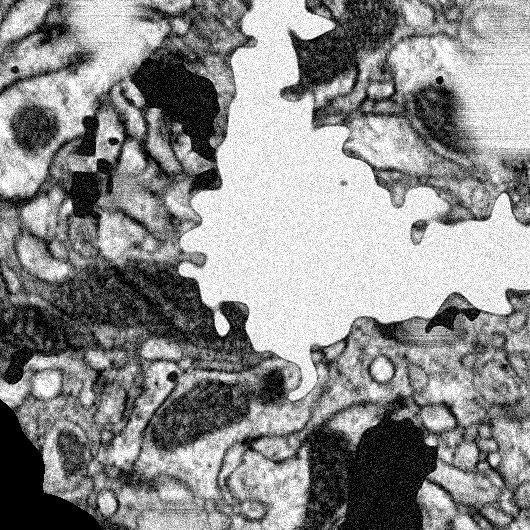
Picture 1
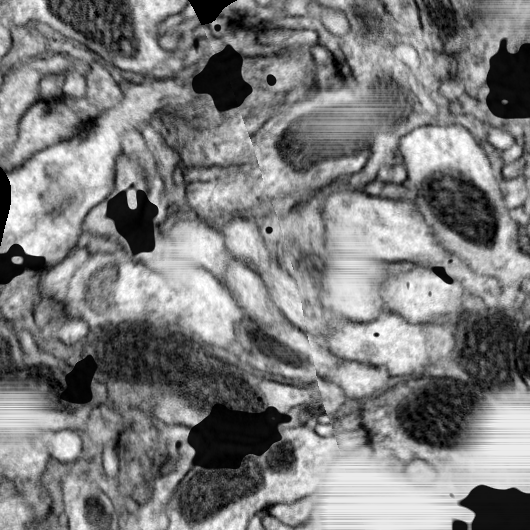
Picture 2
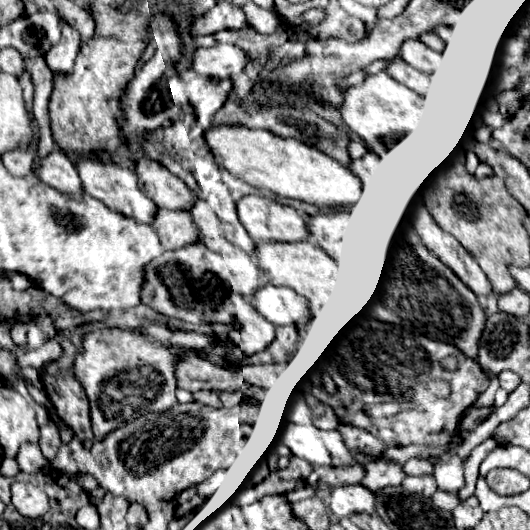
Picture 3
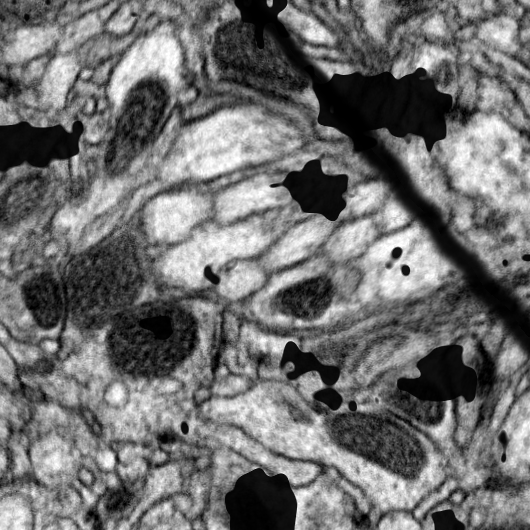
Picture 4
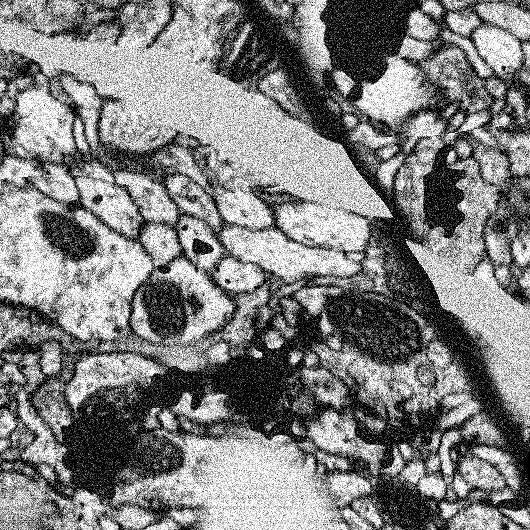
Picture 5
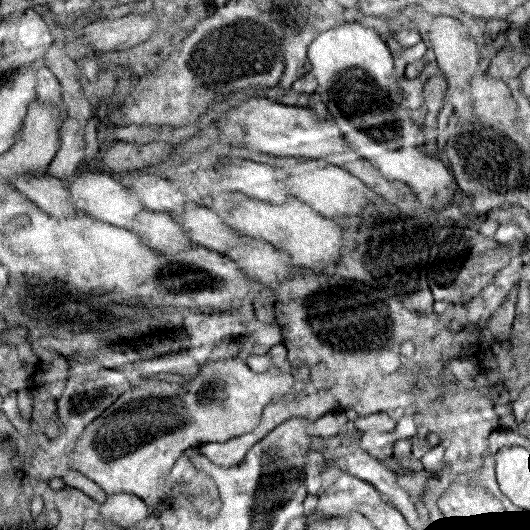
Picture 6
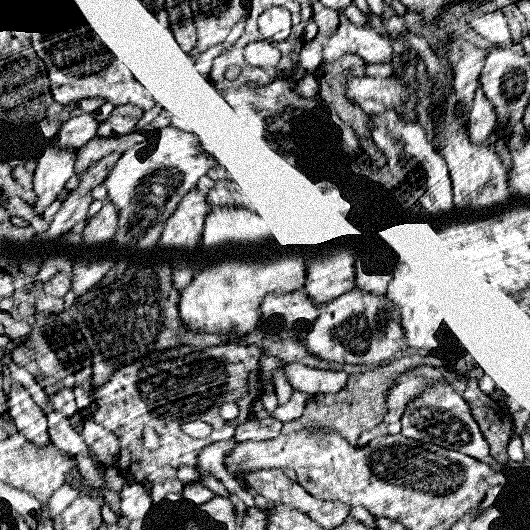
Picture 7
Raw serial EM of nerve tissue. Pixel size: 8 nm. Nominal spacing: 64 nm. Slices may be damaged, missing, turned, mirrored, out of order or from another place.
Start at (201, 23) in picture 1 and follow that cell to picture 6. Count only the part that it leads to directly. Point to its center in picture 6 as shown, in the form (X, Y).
(177, 2)

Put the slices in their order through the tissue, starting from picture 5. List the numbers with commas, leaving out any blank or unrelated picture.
5, 3, 7, 4, 6, 2, 1

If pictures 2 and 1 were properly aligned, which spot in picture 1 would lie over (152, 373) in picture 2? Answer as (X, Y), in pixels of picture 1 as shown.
(140, 316)

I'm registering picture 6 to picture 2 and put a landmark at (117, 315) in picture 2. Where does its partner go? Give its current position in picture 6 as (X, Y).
(36, 264)

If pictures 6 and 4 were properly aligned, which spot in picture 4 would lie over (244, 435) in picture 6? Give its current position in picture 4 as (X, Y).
(268, 454)

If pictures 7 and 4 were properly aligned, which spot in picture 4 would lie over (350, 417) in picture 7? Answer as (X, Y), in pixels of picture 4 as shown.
(305, 382)

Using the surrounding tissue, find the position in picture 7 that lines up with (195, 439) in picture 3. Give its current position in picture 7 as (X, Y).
(383, 473)

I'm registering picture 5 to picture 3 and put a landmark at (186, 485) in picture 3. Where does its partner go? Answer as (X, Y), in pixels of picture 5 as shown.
(164, 507)

